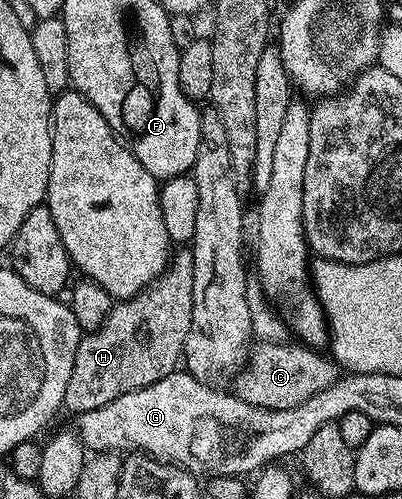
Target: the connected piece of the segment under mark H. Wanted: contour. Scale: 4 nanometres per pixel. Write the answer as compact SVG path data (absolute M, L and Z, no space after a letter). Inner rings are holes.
M185 247L182 253L174 252L171 257L171 264L159 274L151 284L146 285L140 293L134 297L126 297L118 300L112 311L105 316L105 321L95 330L94 333L85 333L81 338L79 347L75 351L75 367L71 367L71 379L67 379L67 391L65 392L66 410L70 409L73 415L95 411L95 407L103 407L103 403L111 403L111 399L119 399L119 395L127 395L127 391L135 391L171 375L178 368L185 352L185 340L187 331L191 331L191 307L193 306L193 251L192 248Z

